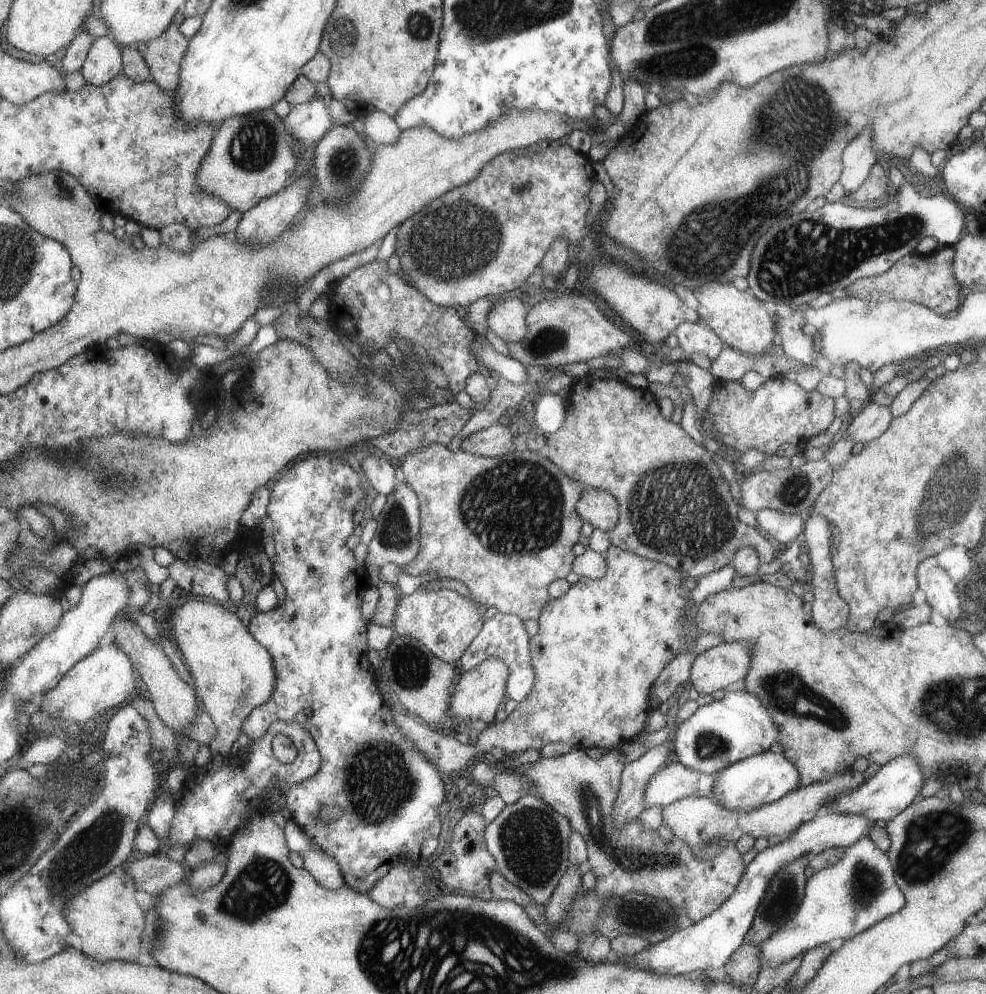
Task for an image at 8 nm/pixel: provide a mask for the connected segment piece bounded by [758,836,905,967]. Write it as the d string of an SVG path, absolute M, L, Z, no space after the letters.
M863 836L844 849L836 865L815 871L807 879L796 913L759 944L759 958L765 961L761 965L781 965L835 938L846 941L893 914L903 904L905 900L896 885L895 869L886 851Z

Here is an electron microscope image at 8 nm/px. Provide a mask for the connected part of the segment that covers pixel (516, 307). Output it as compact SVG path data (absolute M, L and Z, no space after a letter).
M499 297L487 316L488 329L504 343L521 340L526 331L525 306L518 298Z

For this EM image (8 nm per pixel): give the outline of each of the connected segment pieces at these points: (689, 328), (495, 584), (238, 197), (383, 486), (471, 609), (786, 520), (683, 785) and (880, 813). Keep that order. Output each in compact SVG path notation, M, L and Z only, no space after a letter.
M685 321L677 325L674 334L678 339L678 345L683 354L683 360L689 359L691 354L703 353L710 361L717 358L720 350L724 347L724 342L703 322L697 323Z
M431 443L408 453L400 468L405 483L418 498L418 553L407 564L383 565L378 570L381 580L390 585L395 584L398 566L409 576L419 576L433 570L437 579L451 578L462 582L467 587L470 598L483 608L493 606L497 613L515 615L522 621L536 620L550 599L549 584L563 579L572 570L571 546L579 540L582 519L576 512L579 492L573 490L571 479L561 472L560 467L553 464L544 452L527 449L513 450L500 457L484 457L460 448L452 452L446 445Z
M272 109L226 119L216 126L211 148L196 172L196 185L205 194L221 199L229 212L238 210L241 214L279 192L293 177L293 166L299 152L291 144L285 125Z
M364 456L359 458L359 463L366 480L376 494L387 496L396 487L395 472L389 460L376 456Z
M419 586L412 594L398 598L391 628L397 636L417 639L438 659L455 662L482 629L481 614L469 597L443 588L425 592Z
M761 509L754 513L757 529L781 544L800 538L805 519L805 515L790 515L775 509Z
M672 760L649 778L642 796L644 809L651 806L663 808L685 797L708 795L715 781L714 774L694 771Z
M895 757L886 765L880 766L873 776L865 779L859 786L844 793L837 793L825 801L821 806L820 813L852 814L866 818L872 823L877 822L877 820L883 820L886 823L903 809L908 808L913 798L919 794L924 779L924 775L921 774L919 765L914 758Z

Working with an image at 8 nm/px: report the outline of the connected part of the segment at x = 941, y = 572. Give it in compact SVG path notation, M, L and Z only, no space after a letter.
M935 555L924 558L916 569L916 581L926 603L947 622L957 623L963 616L962 597L947 572L937 564Z

